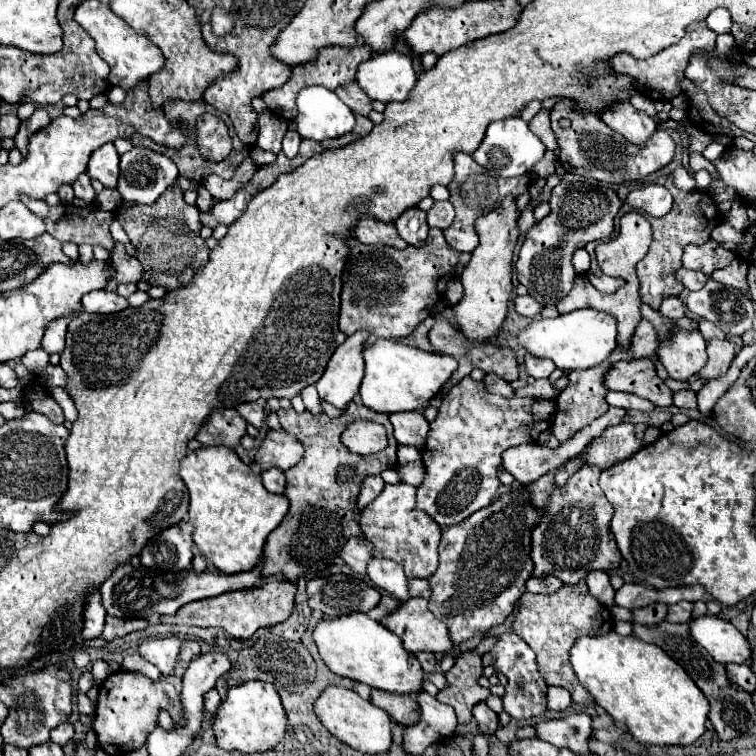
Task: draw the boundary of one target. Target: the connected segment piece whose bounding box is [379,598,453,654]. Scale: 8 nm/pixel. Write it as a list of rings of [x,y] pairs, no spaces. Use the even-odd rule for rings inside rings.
[[[409,598],[409,602],[399,604],[399,608],[385,618],[379,620],[385,628],[395,632],[405,650],[409,652],[433,652],[447,654],[451,652],[451,640],[447,626],[437,620],[429,608],[425,598]]]

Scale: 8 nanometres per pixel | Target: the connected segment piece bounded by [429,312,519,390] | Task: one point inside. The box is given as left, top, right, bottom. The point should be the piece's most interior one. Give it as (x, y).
(447, 339)

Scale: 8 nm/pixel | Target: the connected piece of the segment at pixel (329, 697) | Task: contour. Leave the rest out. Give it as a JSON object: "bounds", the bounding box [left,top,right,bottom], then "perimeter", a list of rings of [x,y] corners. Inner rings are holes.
{"bounds":[315,686,391,754],"perimeter":[[[341,686],[325,688],[315,702],[315,714],[337,740],[363,754],[383,754],[391,746],[391,718],[349,688]]]}

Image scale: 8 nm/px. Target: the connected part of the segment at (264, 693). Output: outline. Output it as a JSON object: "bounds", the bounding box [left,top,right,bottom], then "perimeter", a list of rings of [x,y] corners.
{"bounds":[211,680,287,754],"perimeter":[[[253,680],[253,682],[245,682],[229,688],[227,698],[219,704],[217,714],[213,716],[211,728],[215,734],[217,746],[227,752],[231,750],[239,750],[243,754],[267,752],[285,736],[287,714],[281,706],[279,694],[275,692],[273,684]]]}

